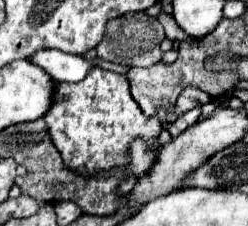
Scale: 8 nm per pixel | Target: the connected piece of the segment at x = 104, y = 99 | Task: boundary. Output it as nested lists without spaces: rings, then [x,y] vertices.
[[[93,66],[81,82],[57,82],[53,104],[43,120],[47,122],[49,136],[65,166],[83,176],[125,166],[125,152],[131,140],[137,136],[155,138],[161,130],[161,122],[157,118],[147,118],[133,100],[127,76],[109,72],[101,66]]]

